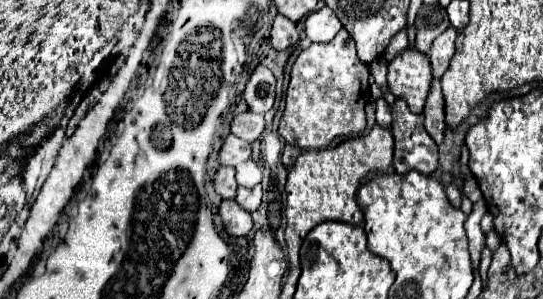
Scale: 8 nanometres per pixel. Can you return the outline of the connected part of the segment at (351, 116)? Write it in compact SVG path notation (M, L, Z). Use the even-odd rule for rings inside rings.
M344 29L328 43L312 43L302 49L292 65L286 107L278 127L284 143L298 149L320 149L336 137L362 133L366 129L364 107L370 99L368 79L368 65L358 59L354 41Z

